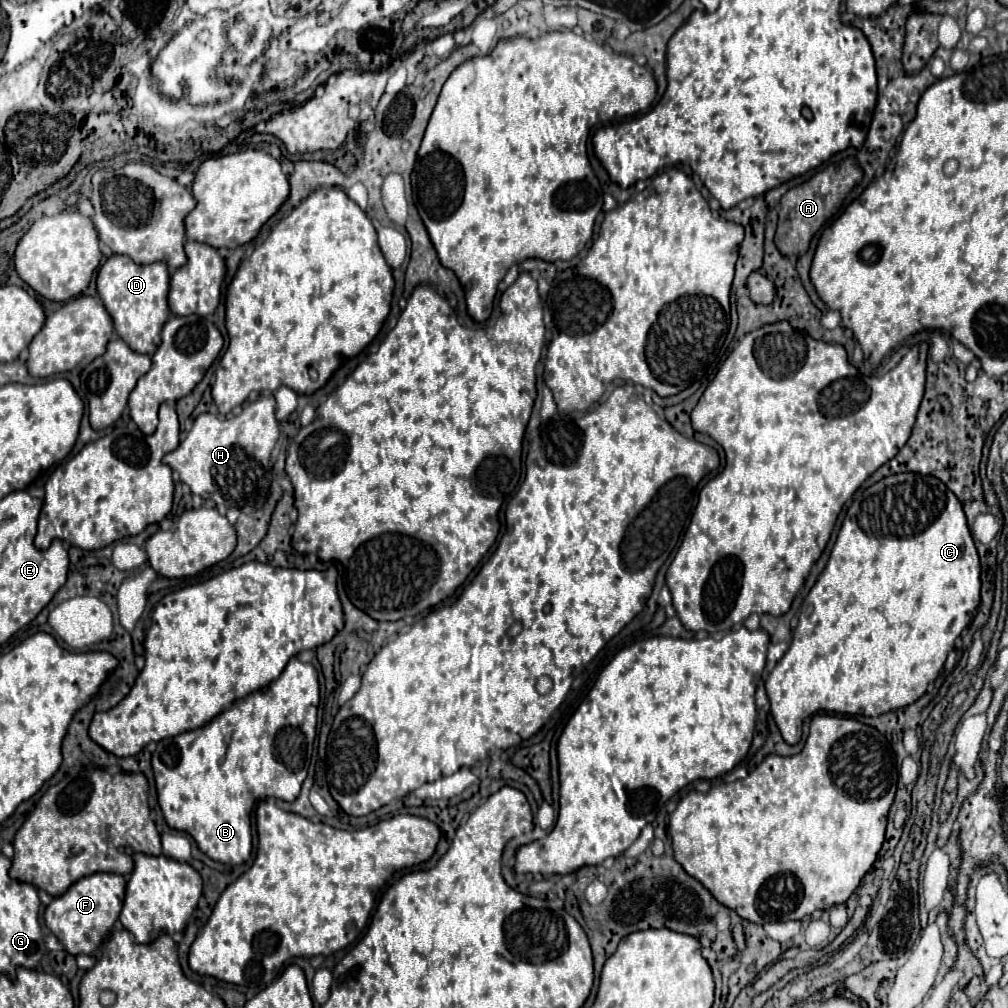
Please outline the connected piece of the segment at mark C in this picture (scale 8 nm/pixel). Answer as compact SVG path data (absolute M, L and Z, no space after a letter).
M900 473L884 477L882 481L874 483L872 487L864 489L860 495L854 497L852 505L848 507L848 513L844 517L844 523L840 527L836 545L830 553L830 561L822 575L818 577L816 585L804 599L798 627L794 629L790 649L786 655L778 661L770 677L766 679L766 693L770 699L770 711L772 717L782 733L782 739L788 745L796 745L800 741L800 729L806 717L812 717L816 713L842 713L842 715L868 715L878 717L888 711L908 707L914 701L918 701L924 693L930 681L934 681L944 667L944 661L948 653L954 649L954 641L960 637L960 633L970 625L970 621L976 615L976 609L980 605L980 561L974 547L974 539L970 535L966 515L962 511L960 501L956 495L936 477L930 475L918 475L918 473Z

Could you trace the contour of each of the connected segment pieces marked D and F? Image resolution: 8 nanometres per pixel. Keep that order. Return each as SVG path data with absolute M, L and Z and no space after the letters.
M112 255L98 271L98 295L114 319L116 333L132 351L154 355L160 347L160 329L168 321L168 289L170 273L164 263L136 265L126 255Z
M94 873L76 881L64 895L56 897L44 913L46 927L58 937L70 955L94 955L108 941L114 923L120 917L126 893L126 879L114 873Z

